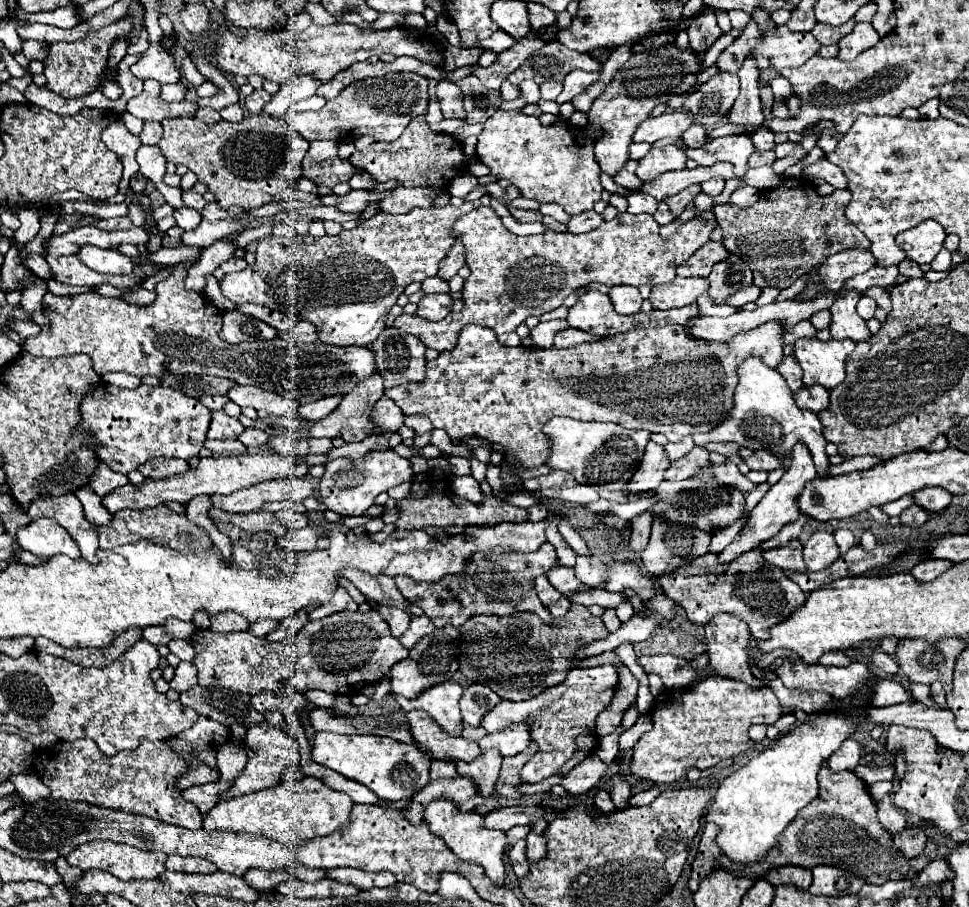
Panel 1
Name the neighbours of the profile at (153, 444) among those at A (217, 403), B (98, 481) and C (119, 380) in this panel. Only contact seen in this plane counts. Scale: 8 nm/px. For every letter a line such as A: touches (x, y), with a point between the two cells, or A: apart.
A: touches (205, 405)
B: touches (112, 469)
C: touches (119, 387)

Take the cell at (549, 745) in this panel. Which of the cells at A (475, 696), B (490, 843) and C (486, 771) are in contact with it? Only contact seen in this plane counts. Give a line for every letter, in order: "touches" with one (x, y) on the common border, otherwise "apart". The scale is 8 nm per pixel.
A: touches (489, 710)
B: apart
C: apart

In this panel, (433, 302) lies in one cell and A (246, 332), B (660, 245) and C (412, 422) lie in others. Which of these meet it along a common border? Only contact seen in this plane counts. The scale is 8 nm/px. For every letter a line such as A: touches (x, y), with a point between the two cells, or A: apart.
A: apart
B: touches (432, 320)
C: apart

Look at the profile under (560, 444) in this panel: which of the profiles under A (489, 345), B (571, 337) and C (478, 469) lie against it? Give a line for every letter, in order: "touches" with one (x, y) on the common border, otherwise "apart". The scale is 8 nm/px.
A: touches (584, 420)
B: apart
C: apart

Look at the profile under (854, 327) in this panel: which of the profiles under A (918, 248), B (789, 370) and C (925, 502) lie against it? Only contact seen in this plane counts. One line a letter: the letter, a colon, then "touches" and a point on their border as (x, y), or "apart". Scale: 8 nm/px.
A: apart
B: apart
C: apart

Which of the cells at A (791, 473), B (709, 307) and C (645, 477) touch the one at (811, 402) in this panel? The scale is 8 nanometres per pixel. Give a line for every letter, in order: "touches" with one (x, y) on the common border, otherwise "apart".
A: apart
B: apart
C: apart

